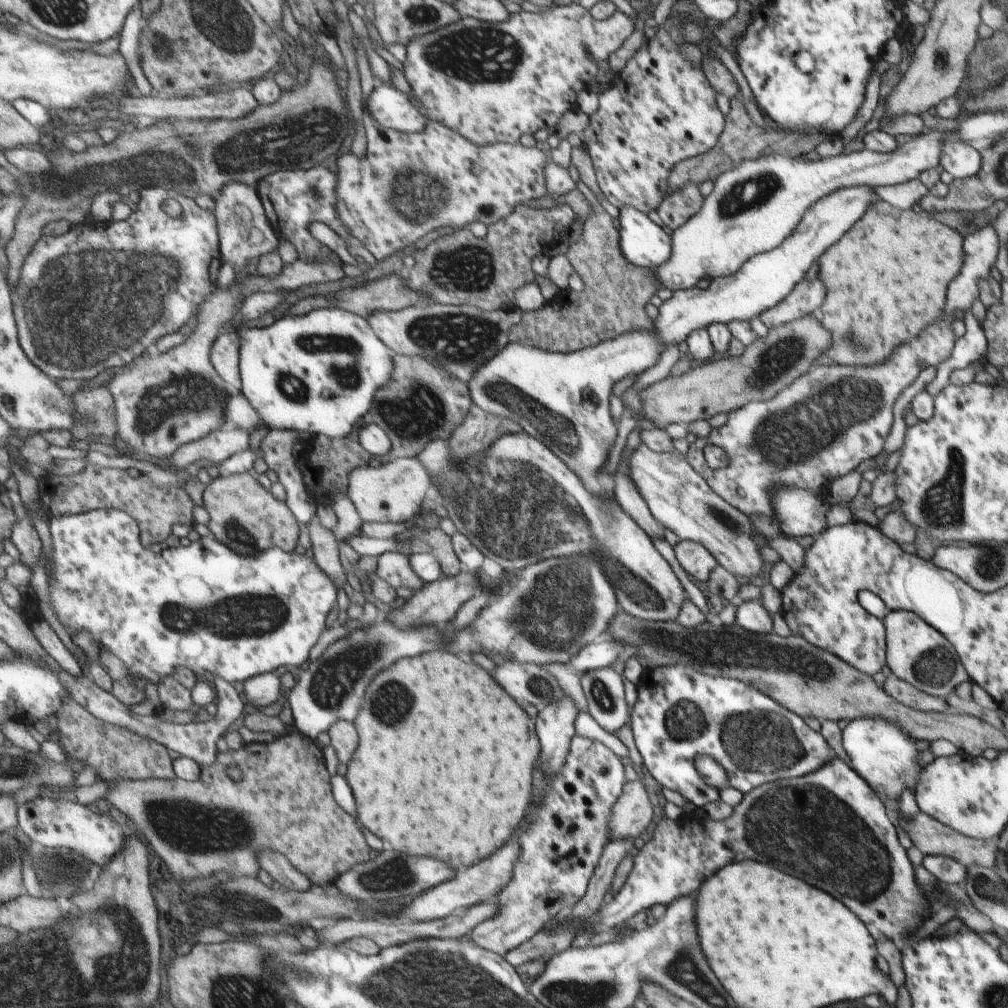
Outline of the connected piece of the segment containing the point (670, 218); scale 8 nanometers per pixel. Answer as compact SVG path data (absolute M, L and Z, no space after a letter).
M687 184L682 189L666 194L657 208L658 216L666 227L675 231L701 211L704 199L698 191L698 186Z

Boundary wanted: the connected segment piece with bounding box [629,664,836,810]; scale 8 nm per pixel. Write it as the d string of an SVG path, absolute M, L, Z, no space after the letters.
M680 664L673 665L672 667L658 667L654 670L645 670L641 682L636 685L636 690L636 702L631 712L631 721L629 724L633 730L635 745L641 754L640 764L645 764L648 772L652 774L652 778L654 778L660 786L670 788L670 790L676 790L676 792L682 794L688 802L690 801L692 804L695 804L698 809L703 810L704 805L720 800L719 788L711 788L711 786L697 773L695 760L698 755L709 756L720 764L720 766L727 772L727 786L736 788L736 790L740 790L742 793L754 791L756 787L759 787L764 783L810 775L836 758L834 750L828 745L828 741L824 739L824 733L822 731L814 731L812 729L812 724L808 724L808 720L804 720L802 714L792 714L792 711L784 708L783 705L772 700L771 697L768 698L767 694L761 693L759 689L755 689L749 684L744 684L743 681L739 681L738 679L705 675L692 667Z

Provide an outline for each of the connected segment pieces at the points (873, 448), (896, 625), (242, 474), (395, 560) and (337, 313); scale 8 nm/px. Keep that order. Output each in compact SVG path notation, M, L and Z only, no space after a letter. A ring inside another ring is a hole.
M980 220L974 232L963 237L963 266L954 280L952 288L948 288L948 304L944 312L944 320L936 321L928 326L918 337L901 345L891 354L891 358L882 364L871 367L846 367L844 365L818 365L806 374L795 380L790 387L776 394L769 401L752 401L743 407L728 413L727 422L712 429L707 438L698 438L689 446L686 457L692 468L704 477L709 485L723 497L728 504L739 509L750 518L760 515L772 515L770 506L770 492L774 486L780 484L796 484L803 489L810 489L813 493L826 494L834 478L848 474L860 462L875 458L882 450L884 440L890 434L894 422L894 402L902 394L906 386L910 386L918 378L922 368L927 366L937 367L941 362L947 361L952 356L955 340L952 330L952 320L955 318L954 310L958 308L970 309L972 302L979 298L979 284L981 278L990 274L990 268L995 264L999 251L999 236L993 227L993 222ZM716 445L723 448L729 456L729 464L721 469L713 469L706 459L706 448Z
M891 611L883 619L886 629L886 660L892 673L921 691L943 699L960 684L970 680L956 648L934 626L915 612Z
M231 469L224 476L212 480L205 494L205 508L211 516L209 525L214 536L220 542L227 541L238 554L259 555L274 547L294 553L300 544L303 527L291 505L278 500L246 469Z
M388 551L378 556L378 562L379 566L375 574L382 576L394 588L400 588L401 586L418 588L419 590L416 592L418 593L426 586L425 580L416 574L408 555Z
M333 308L316 309L303 315L289 314L283 316L269 327L240 327L238 330L241 338L241 371L243 372L243 392L252 401L252 404L259 410L259 413L265 418L266 426L271 430L278 428L280 430L294 429L295 431L308 432L313 438L318 435L331 436L335 438L344 438L350 436L357 426L361 426L365 416L370 413L372 404L376 398L376 390L387 385L394 375L395 359L393 351L380 337L379 333L372 328L370 321L353 312Z

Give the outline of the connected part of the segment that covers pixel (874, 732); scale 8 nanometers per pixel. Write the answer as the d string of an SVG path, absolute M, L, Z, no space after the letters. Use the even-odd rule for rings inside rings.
M854 719L842 731L843 747L852 761L853 767L868 784L876 787L880 796L900 800L906 786L915 789L917 776L923 768L916 762L916 746L907 733L895 723L882 719Z

